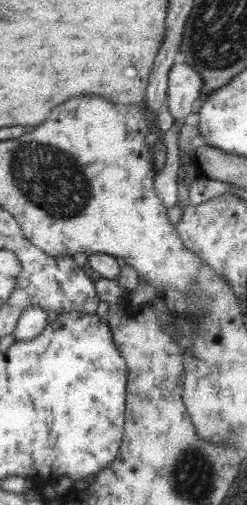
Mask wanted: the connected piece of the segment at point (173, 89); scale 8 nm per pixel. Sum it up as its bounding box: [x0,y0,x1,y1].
[166,64,204,128]

